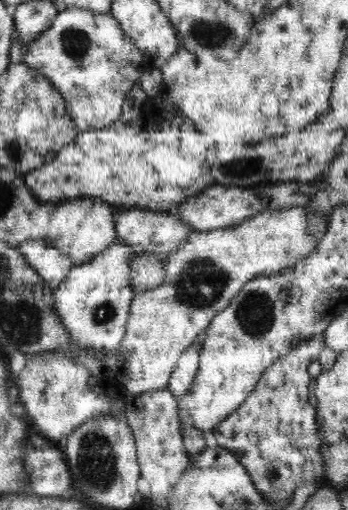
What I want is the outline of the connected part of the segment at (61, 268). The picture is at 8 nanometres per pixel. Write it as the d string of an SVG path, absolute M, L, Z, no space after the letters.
M39 237L25 240L18 248L52 290L66 279L73 267L68 255L64 255L51 244L43 243L43 239Z

